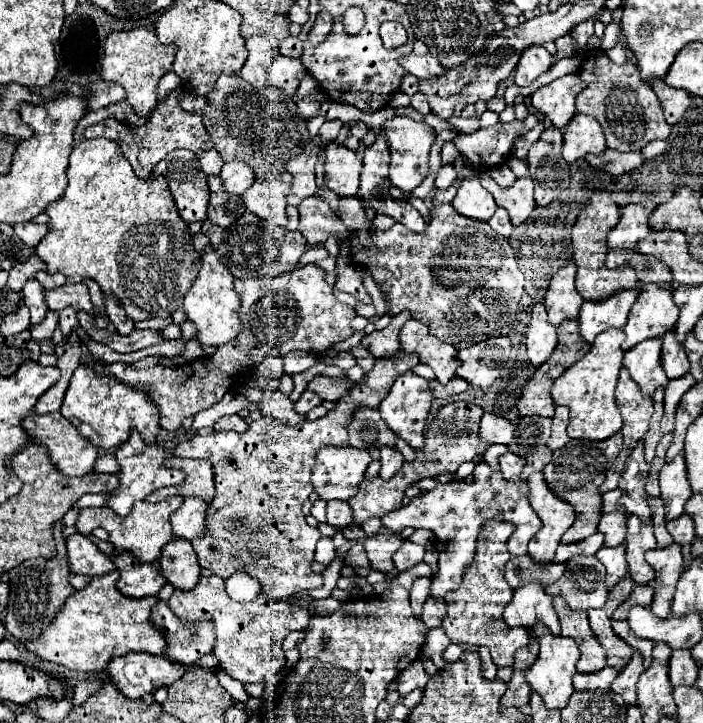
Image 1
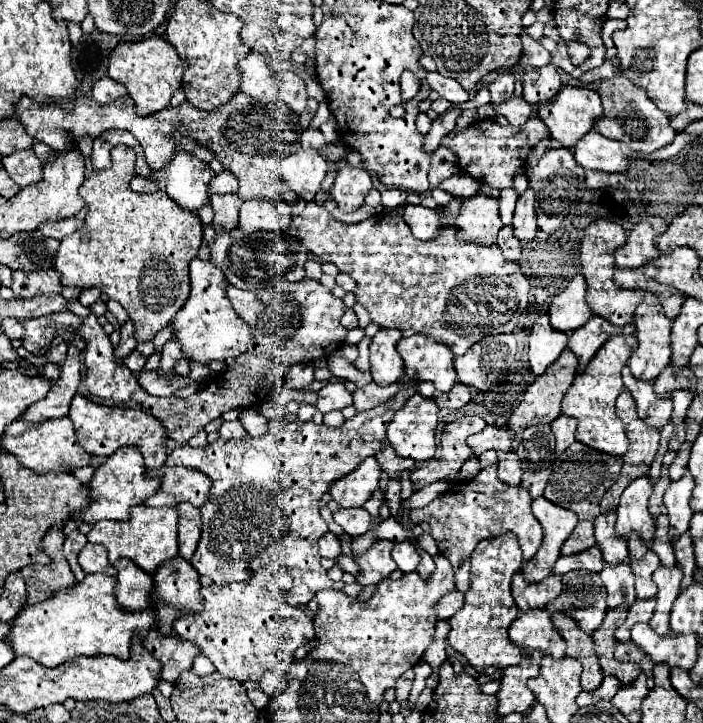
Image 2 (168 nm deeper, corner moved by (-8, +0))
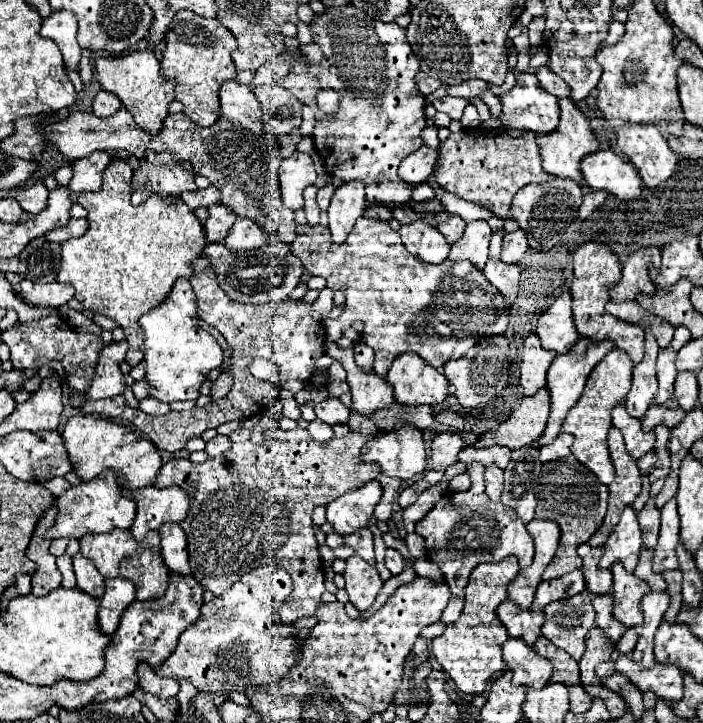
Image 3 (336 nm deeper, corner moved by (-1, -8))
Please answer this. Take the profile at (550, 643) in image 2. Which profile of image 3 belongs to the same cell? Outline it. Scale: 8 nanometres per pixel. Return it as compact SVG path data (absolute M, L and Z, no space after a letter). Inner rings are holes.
M508 639L502 645L504 663L512 671L512 683L522 687L542 689L552 675L552 665L544 657L522 643L522 639Z

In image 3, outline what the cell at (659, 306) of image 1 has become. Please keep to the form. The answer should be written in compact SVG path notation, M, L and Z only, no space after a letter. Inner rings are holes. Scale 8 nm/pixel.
M646 329L646 353L642 363L634 367L634 381L632 389L626 397L626 411L630 417L634 415L636 419L642 419L650 405L656 399L658 391L658 381L656 381L656 357L658 357L658 343L654 341L650 329Z

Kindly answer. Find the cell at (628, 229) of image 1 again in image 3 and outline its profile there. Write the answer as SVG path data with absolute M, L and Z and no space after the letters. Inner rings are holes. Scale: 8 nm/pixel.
M646 247L646 249L636 251L634 255L630 255L624 265L620 283L610 291L612 301L630 301L630 299L636 299L638 293L654 295L656 287L648 275L650 265L654 265L654 267L660 265L658 247Z

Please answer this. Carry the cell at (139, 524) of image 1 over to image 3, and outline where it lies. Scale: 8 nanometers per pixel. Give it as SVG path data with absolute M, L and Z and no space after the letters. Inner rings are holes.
M114 529L106 535L86 535L80 539L80 553L88 559L94 561L96 569L100 571L102 577L106 579L130 579L136 585L136 599L138 601L150 601L150 599L158 599L162 597L162 593L166 591L168 585L168 569L160 557L160 549L158 549L158 533L150 533L146 537L146 541L138 543L130 531L122 531L122 529ZM152 539L152 541L150 541ZM154 543L152 549L144 549L144 545Z

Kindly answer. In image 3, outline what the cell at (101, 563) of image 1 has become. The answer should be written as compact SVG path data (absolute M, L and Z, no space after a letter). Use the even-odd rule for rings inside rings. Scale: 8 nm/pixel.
M80 553L72 557L72 565L74 565L74 575L76 575L76 587L100 599L104 593L104 577L98 573L96 565L90 559L82 557Z

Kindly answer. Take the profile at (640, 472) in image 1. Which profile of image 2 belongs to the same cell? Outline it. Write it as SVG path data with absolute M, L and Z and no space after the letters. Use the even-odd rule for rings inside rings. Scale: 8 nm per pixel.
M637 477L623 491L617 507L617 525L615 533L627 537L631 531L637 531L645 543L655 535L655 519L647 509L647 499L653 493L651 477Z

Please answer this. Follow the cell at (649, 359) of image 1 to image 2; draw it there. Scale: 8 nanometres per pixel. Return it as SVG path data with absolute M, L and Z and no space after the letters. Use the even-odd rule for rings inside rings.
M627 365L623 369L623 383L631 391L631 395L635 397L637 415L645 423L649 423L651 427L661 429L669 421L669 417L671 417L671 409L673 409L671 395L659 397L653 391L653 383L651 381L635 381L635 377L629 373Z

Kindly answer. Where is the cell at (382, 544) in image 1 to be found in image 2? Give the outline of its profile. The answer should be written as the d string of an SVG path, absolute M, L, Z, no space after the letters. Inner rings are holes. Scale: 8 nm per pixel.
M381 539L381 541L375 541L375 545L355 557L359 569L361 569L361 575L357 577L357 581L361 585L371 585L371 583L379 583L381 579L389 577L391 571L397 569L393 557L391 557L391 549L393 549L393 541L387 541L387 539Z

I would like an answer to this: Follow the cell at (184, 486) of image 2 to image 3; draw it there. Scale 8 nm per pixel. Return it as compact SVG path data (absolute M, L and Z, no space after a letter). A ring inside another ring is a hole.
M146 487L132 491L130 497L136 501L136 519L130 527L134 539L142 541L148 531L156 531L162 523L182 523L188 513L190 497L180 487Z

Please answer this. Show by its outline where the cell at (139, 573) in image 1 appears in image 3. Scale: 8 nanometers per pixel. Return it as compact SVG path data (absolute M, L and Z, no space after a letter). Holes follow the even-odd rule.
M108 579L106 581L106 593L100 599L100 611L98 611L98 627L112 635L118 629L122 611L134 601L136 589L134 583L128 579Z

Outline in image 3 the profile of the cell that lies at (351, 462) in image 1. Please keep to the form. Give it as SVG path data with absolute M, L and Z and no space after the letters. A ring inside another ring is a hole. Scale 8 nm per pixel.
M370 481L362 489L350 491L332 501L326 507L328 509L326 519L338 535L356 533L358 529L368 527L380 497L382 497L382 485L378 481Z

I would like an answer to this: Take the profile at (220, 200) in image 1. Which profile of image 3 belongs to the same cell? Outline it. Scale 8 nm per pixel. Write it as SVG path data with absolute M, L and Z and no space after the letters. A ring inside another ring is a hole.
M210 205L208 207L208 219L204 221L204 233L208 243L222 243L228 235L230 227L236 221L236 215L230 209L224 209L224 205Z

